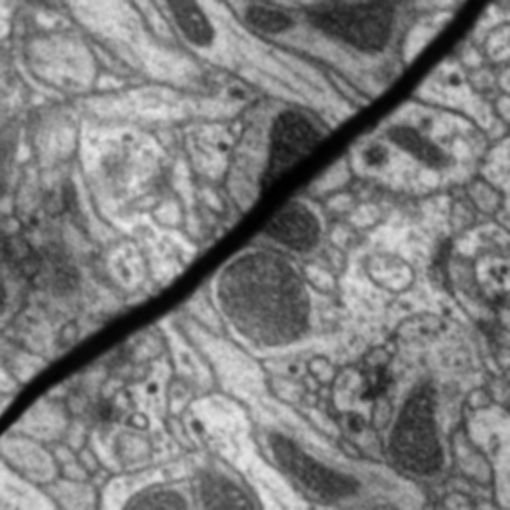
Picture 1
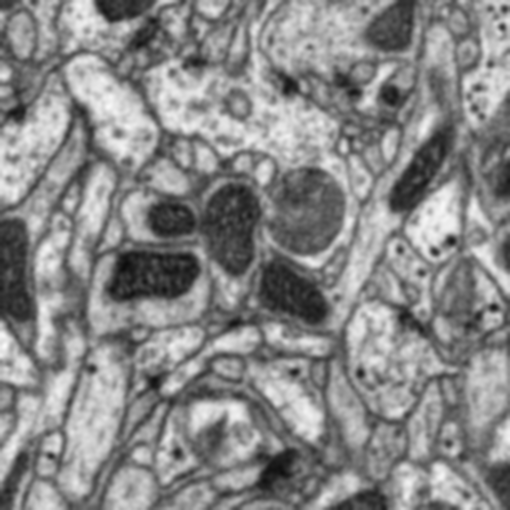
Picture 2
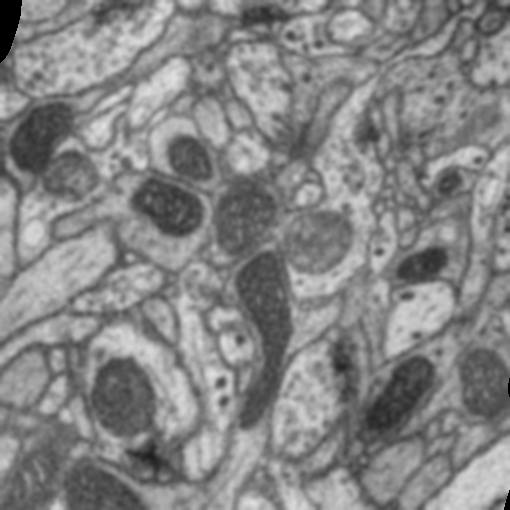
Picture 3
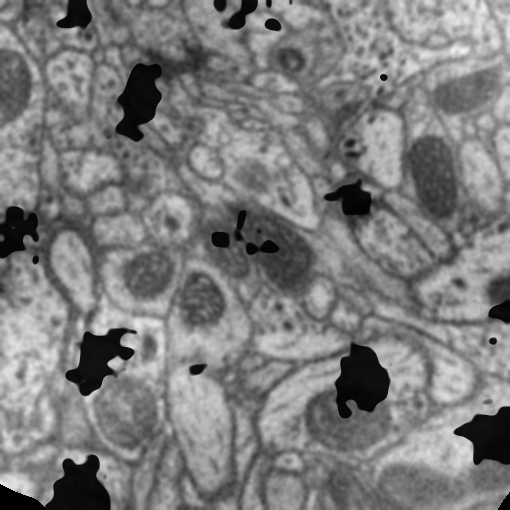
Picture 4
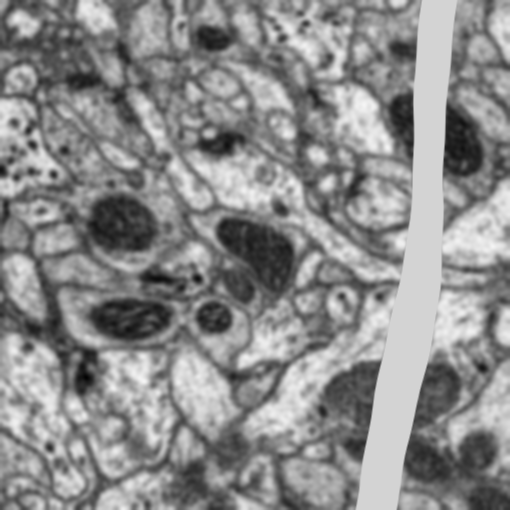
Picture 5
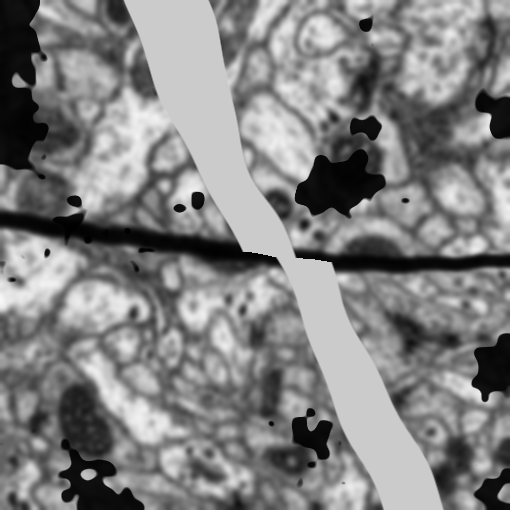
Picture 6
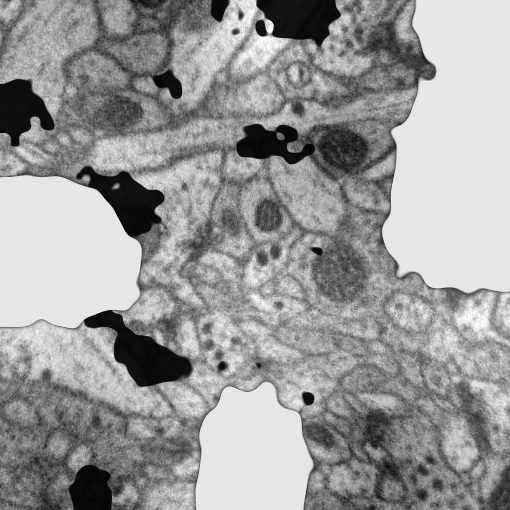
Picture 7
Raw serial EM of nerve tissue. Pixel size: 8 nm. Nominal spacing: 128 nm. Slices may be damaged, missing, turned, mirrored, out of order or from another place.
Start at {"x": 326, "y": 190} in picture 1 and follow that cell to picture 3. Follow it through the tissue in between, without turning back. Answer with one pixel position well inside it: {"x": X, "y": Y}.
{"x": 209, "y": 111}

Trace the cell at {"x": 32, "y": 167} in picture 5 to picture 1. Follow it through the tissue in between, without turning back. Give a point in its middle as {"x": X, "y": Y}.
{"x": 503, "y": 284}

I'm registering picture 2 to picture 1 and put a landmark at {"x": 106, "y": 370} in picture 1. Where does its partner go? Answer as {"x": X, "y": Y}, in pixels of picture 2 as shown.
{"x": 426, "y": 332}

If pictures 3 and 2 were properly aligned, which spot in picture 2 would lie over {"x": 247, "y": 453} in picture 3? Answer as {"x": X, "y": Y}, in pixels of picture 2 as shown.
{"x": 356, "y": 418}

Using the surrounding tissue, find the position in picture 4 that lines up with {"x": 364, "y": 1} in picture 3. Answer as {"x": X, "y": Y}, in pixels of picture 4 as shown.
{"x": 50, "y": 44}

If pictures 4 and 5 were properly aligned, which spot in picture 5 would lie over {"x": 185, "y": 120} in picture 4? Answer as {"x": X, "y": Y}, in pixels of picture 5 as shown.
{"x": 149, "y": 145}

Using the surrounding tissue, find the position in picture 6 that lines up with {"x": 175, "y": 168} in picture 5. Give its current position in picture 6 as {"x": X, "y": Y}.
{"x": 350, "y": 278}

